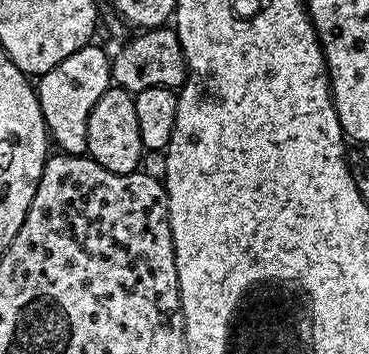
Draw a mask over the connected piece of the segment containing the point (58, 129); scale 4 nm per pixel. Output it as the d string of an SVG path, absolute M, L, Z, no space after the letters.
M97 43L83 46L79 51L67 55L63 63L51 67L51 71L40 74L39 84L36 86L37 98L52 144L56 148L58 145L62 154L79 157L86 152L87 119L91 119L91 107L99 103L99 95L103 95L103 91L110 87L111 57Z

